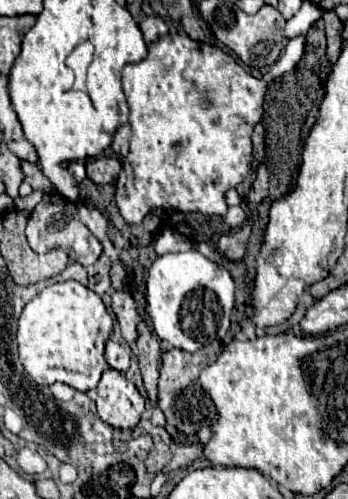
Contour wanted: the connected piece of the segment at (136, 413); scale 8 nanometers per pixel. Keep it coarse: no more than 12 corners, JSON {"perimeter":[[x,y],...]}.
{"perimeter":[[120,371],[98,383],[98,415],[134,429],[144,397]]}

